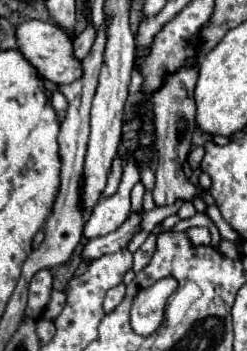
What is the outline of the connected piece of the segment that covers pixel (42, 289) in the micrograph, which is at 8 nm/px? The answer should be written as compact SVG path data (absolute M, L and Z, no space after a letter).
M42 269L30 281L30 295L28 295L26 317L40 319L44 307L50 301L50 293L52 293L52 275L50 275L48 269Z

